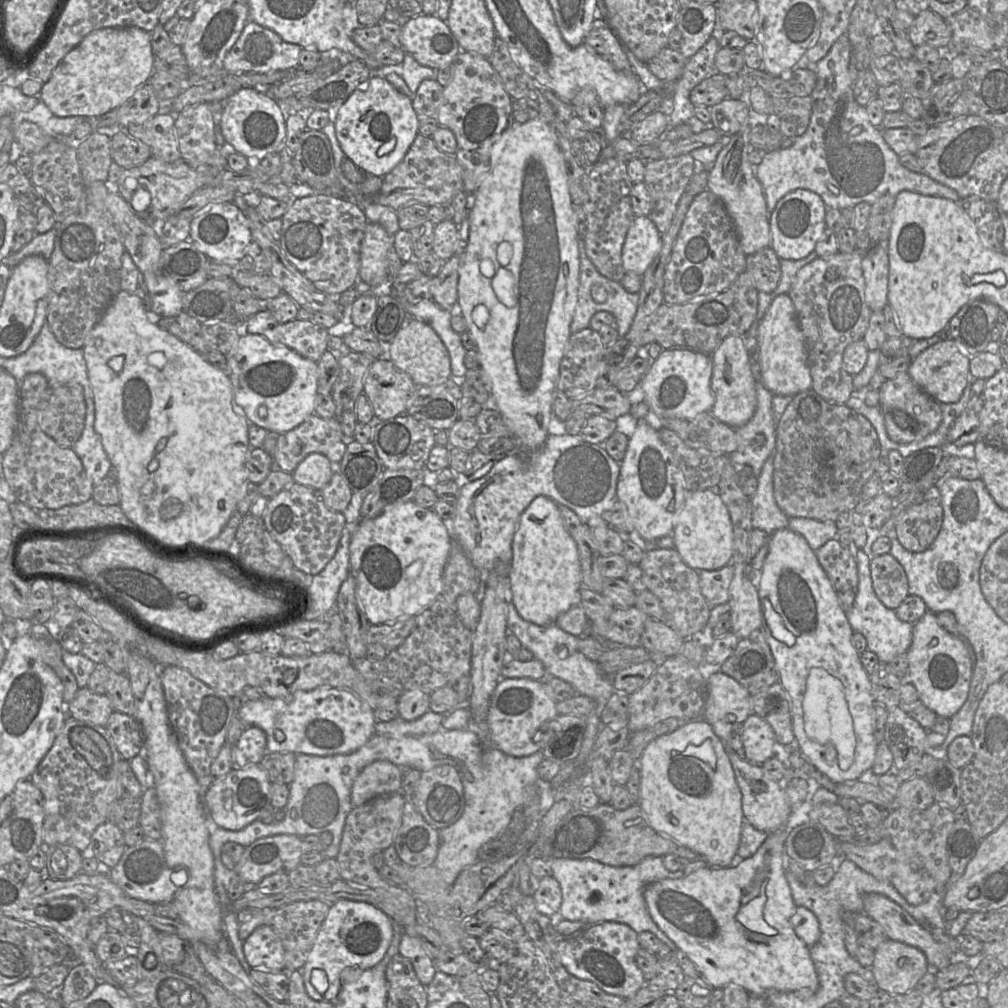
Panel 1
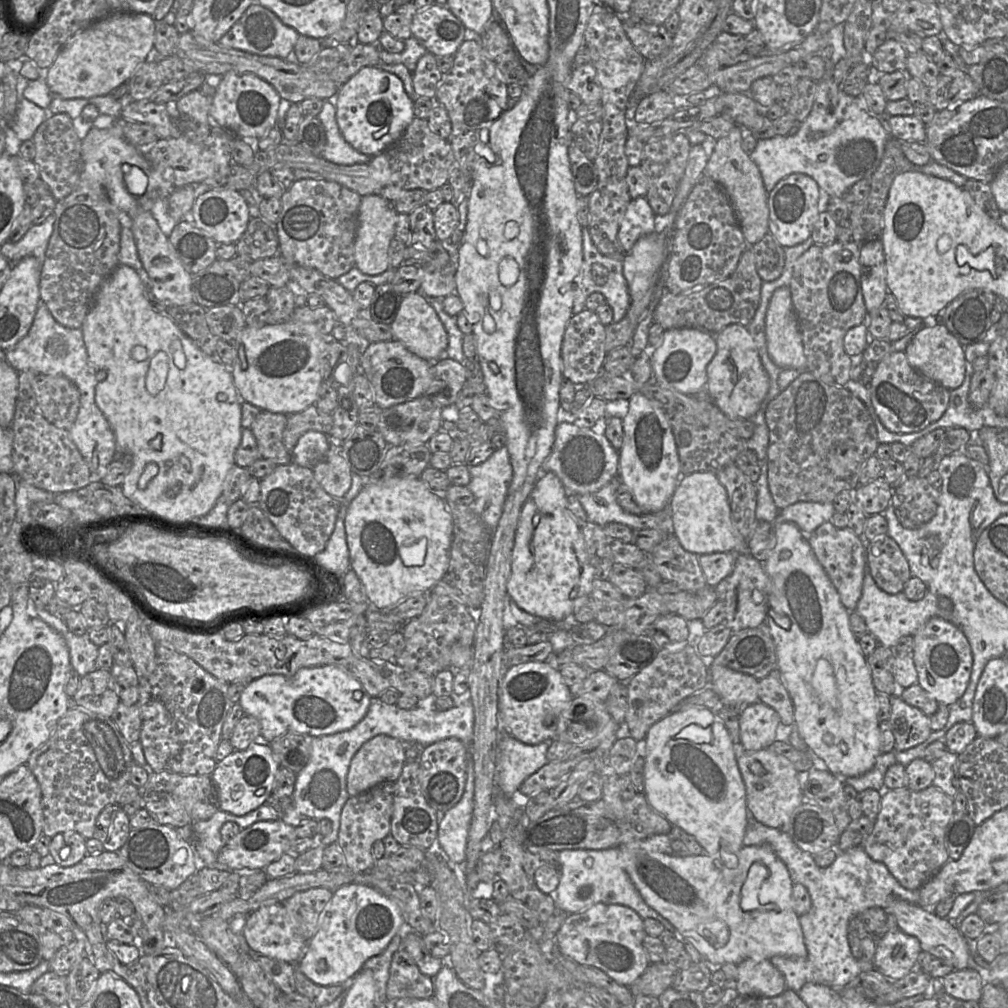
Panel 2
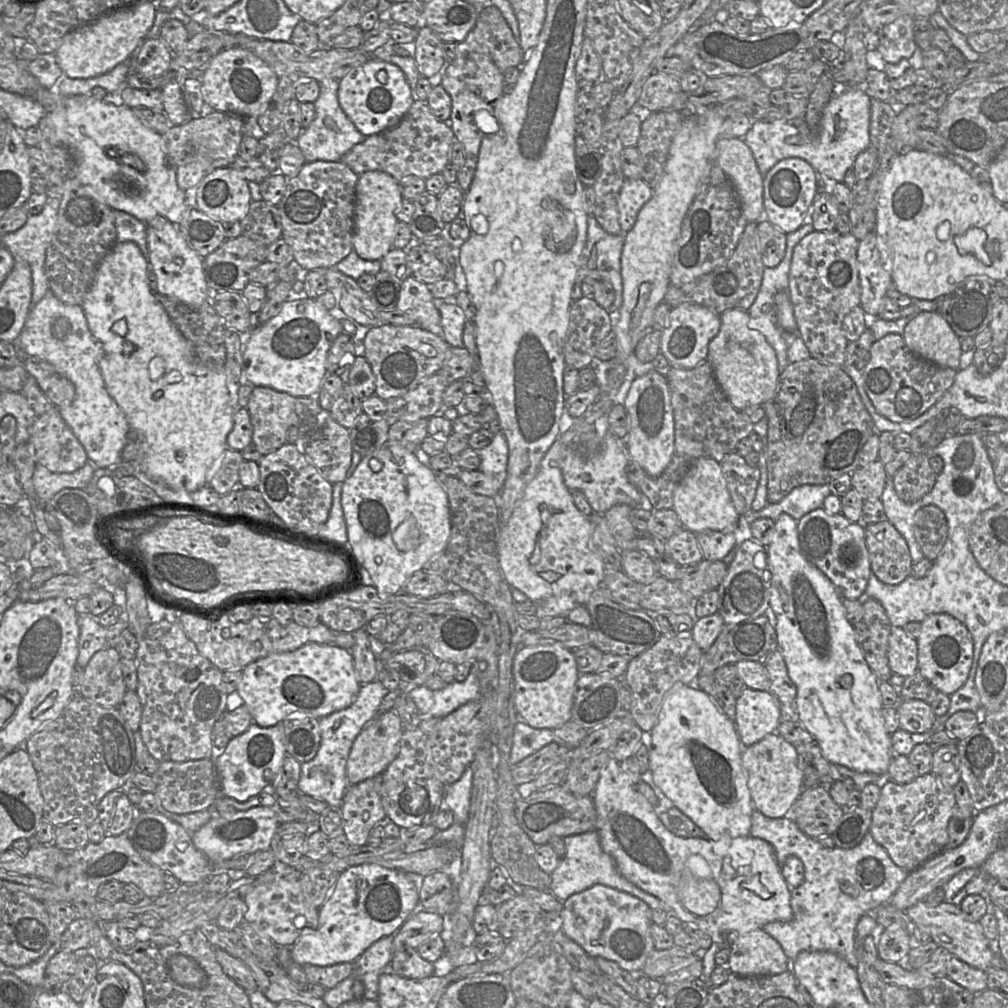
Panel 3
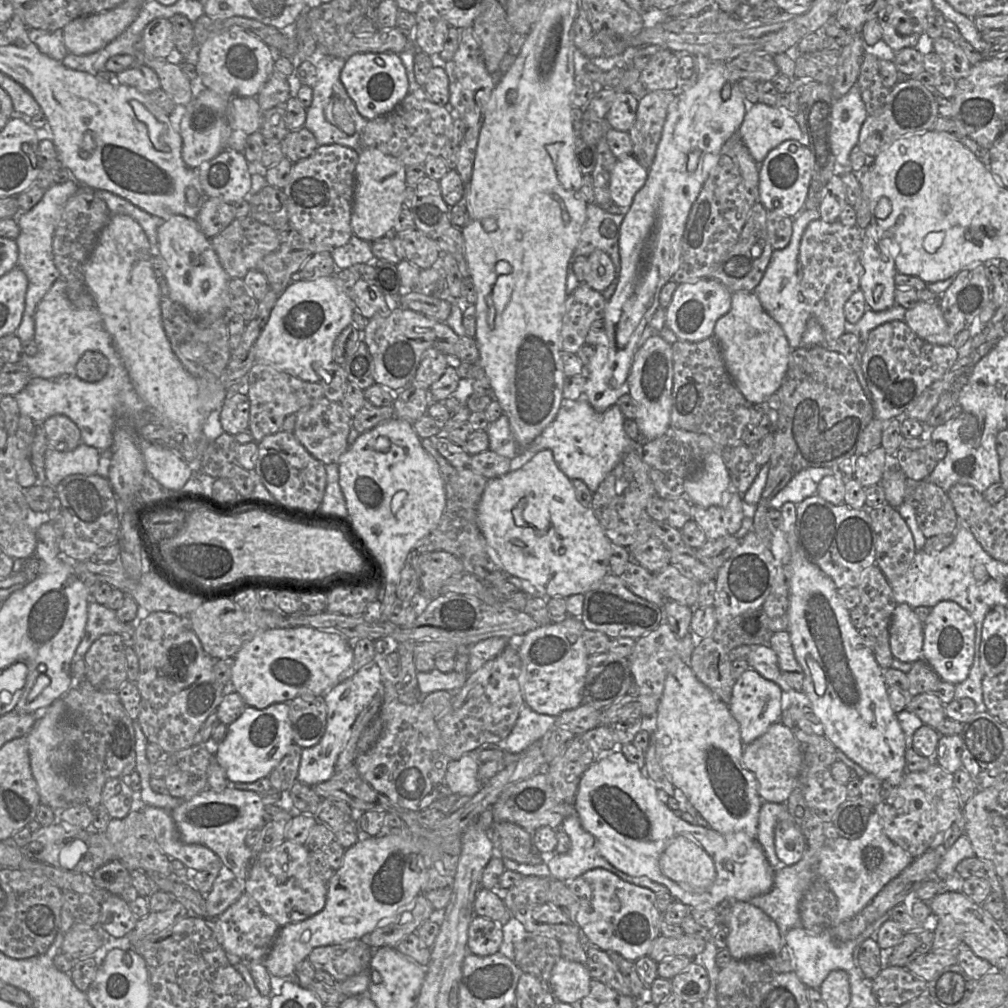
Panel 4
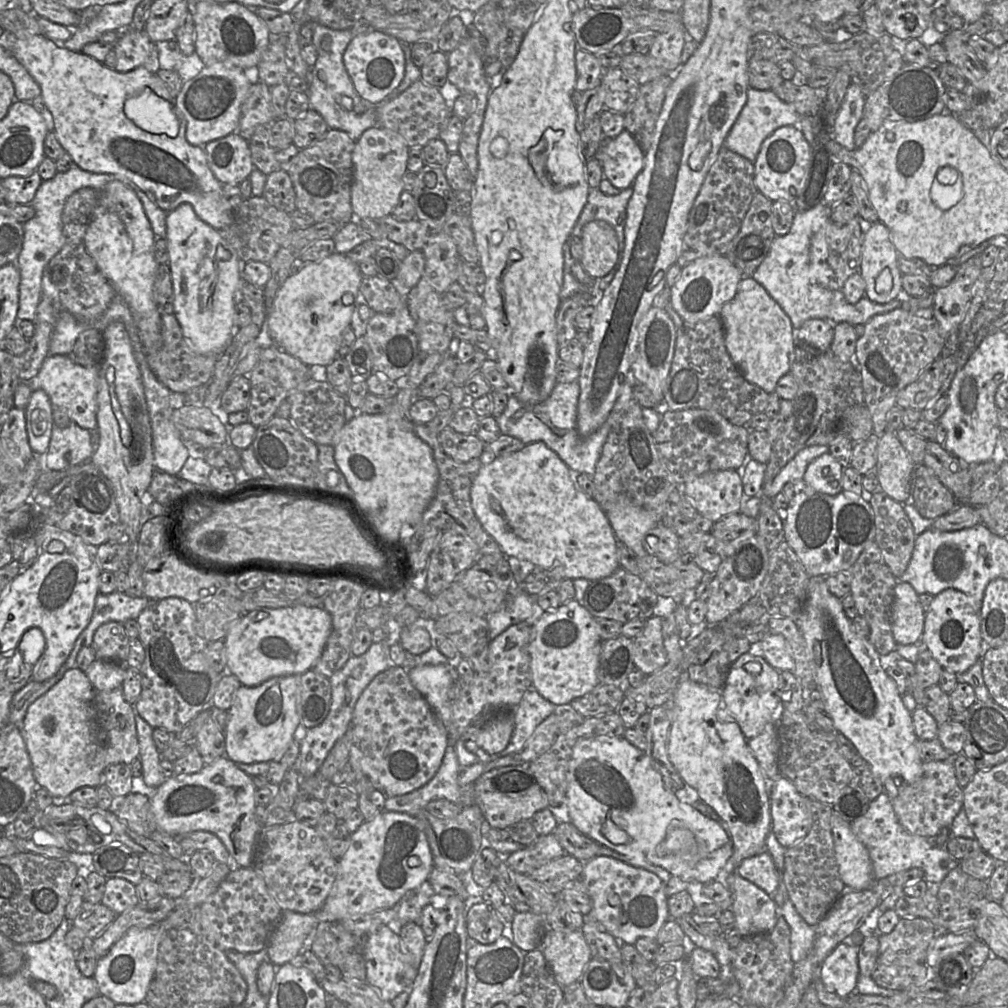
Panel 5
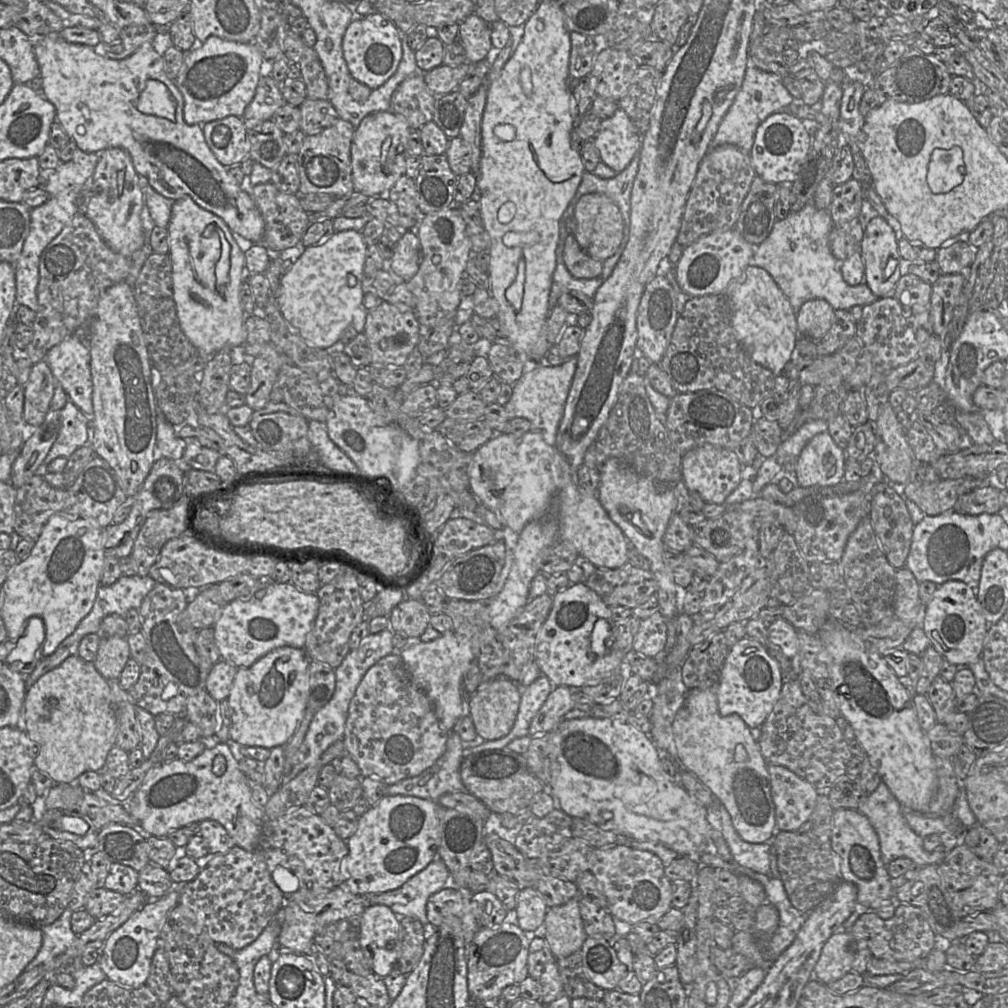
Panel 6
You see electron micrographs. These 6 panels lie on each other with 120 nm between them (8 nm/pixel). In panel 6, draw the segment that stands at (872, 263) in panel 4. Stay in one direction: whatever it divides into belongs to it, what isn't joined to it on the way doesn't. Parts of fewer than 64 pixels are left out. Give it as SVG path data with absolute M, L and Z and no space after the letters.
M881 216L873 218L864 230L861 255L865 265L864 283L878 298L893 297L908 264L900 257L896 235Z

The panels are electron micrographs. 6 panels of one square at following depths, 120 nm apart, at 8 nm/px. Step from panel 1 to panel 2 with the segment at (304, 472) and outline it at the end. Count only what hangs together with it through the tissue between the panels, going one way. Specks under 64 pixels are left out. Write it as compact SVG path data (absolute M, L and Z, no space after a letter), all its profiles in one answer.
M307 431L299 438L292 452L292 462L312 469L324 459L329 447L330 437L318 431Z

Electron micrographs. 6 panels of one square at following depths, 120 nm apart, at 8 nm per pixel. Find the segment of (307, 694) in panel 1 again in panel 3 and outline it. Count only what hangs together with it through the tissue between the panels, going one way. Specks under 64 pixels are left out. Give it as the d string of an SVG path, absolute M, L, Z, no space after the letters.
M308 643L294 651L273 653L247 665L242 670L237 691L253 721L261 727L273 727L292 713L302 713L320 720L343 710L355 701L360 688L350 650L335 645Z

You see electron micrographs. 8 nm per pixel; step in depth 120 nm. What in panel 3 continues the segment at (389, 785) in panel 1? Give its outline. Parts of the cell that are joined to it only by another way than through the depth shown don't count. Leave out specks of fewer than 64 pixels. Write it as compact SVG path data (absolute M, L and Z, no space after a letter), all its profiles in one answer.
M394 709L379 714L362 729L354 740L347 759L348 788L364 780L380 776L387 769L399 753L402 732L403 724Z

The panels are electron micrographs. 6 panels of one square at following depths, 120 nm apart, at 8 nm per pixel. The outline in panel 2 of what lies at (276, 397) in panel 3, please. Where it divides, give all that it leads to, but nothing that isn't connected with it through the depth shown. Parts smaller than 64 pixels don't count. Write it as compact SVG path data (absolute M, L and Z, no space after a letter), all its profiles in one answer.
M260 410L251 427L261 457L277 465L292 462L292 454L286 450L283 443L287 420L286 414Z

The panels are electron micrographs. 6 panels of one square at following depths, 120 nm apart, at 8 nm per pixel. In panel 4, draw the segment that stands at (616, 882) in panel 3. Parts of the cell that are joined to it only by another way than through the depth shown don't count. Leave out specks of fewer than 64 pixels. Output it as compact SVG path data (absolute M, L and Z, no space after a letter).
M576 813L568 816L561 827L569 836L571 847L564 854L547 856L545 863L552 879L570 882L594 868L603 868L617 875L617 869L598 852L593 837L582 827Z

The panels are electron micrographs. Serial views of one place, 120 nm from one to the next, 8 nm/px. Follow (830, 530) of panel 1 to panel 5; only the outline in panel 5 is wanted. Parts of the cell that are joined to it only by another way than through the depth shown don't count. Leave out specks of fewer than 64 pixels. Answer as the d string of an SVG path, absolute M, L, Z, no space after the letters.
M813 445L800 450L780 471L770 485L765 486L763 480L762 496L774 499L783 491L783 487L787 483L803 480L808 465L826 452L829 452L829 448L824 445Z

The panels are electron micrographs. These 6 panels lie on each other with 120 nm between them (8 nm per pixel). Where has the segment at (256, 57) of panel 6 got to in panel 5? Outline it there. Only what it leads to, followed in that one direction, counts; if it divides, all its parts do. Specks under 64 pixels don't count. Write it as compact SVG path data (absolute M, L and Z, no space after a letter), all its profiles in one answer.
M221 63L204 66L194 78L182 83L175 97L176 107L186 121L186 140L192 146L206 143L238 131L241 107L253 82L257 82L253 70L245 72Z

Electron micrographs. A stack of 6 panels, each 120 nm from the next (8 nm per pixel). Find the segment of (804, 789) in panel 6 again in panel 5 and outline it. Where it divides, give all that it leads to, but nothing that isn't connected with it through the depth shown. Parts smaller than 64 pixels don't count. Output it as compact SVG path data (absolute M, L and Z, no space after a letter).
M784 775L770 783L771 829L782 847L791 847L808 834L812 825L812 800L802 795Z

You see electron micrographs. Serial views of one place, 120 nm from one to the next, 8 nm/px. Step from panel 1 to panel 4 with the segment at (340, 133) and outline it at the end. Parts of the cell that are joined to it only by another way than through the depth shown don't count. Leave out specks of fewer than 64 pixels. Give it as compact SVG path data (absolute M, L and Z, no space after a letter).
M356 53L346 61L340 73L340 81L354 102L358 112L366 120L372 120L393 111L408 94L408 78L397 53Z

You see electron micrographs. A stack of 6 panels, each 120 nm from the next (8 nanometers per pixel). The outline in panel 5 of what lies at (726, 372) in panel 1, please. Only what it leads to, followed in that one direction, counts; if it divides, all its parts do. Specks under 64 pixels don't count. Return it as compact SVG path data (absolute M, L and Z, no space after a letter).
M752 276L742 277L735 296L718 314L725 336L725 345L733 363L744 378L770 394L780 378L790 372L794 361L794 328L791 320L766 289Z

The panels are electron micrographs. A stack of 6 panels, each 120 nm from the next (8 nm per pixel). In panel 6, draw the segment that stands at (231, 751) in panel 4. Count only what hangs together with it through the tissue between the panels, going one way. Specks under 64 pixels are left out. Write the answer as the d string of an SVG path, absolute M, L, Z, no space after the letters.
M285 646L269 652L248 668L238 668L228 697L232 709L230 738L242 746L285 746L307 707L309 663L304 649Z

